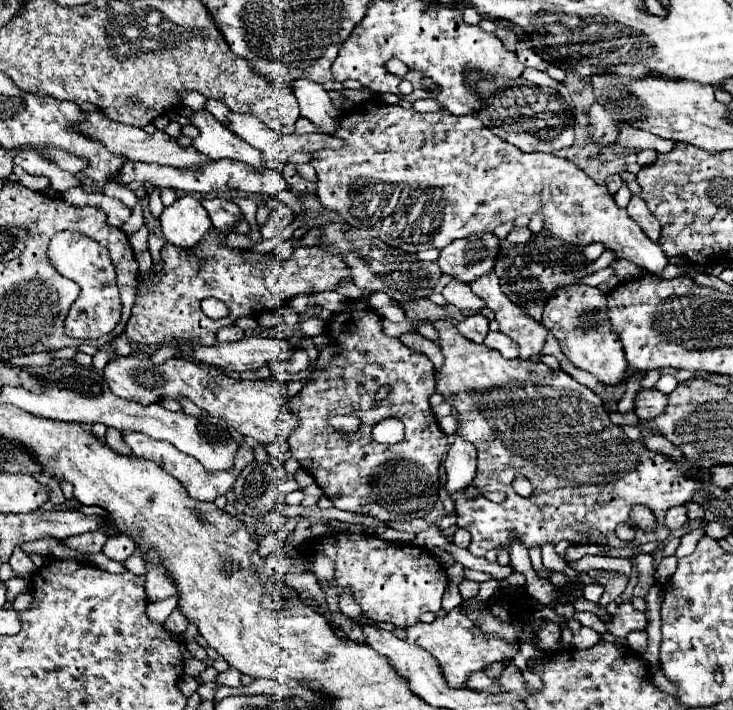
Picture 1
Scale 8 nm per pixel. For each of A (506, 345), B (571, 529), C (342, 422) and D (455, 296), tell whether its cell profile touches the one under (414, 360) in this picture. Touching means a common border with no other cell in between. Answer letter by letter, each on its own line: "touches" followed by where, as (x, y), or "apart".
A: apart
B: touches (435, 381)
C: touches (344, 414)
D: apart

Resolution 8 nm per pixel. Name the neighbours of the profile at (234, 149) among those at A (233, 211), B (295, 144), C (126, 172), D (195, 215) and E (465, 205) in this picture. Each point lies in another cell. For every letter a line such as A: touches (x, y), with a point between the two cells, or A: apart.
A: apart
B: touches (246, 142)
C: touches (240, 161)
D: apart
E: apart

